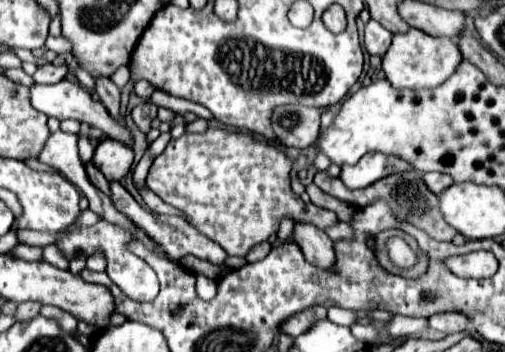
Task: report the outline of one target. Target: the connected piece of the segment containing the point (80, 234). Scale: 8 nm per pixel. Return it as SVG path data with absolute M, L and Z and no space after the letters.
M96 223L92 227L82 227L82 229L72 229L70 233L66 233L64 237L60 237L56 243L60 245L60 249L66 253L68 259L74 259L76 251L84 251L86 255L92 255L96 249L102 249L106 253L108 259L108 267L106 273L108 277L132 299L136 301L152 301L158 295L158 279L156 273L136 255L132 255L126 249L126 243L132 241L132 237L128 235L128 231L124 231L122 227L116 227L112 223Z

